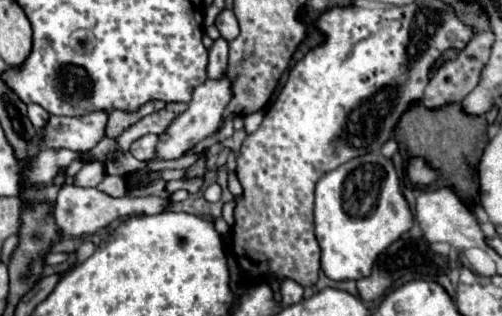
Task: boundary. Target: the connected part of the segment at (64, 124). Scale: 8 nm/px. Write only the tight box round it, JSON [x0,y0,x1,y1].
[39,112,107,152]

